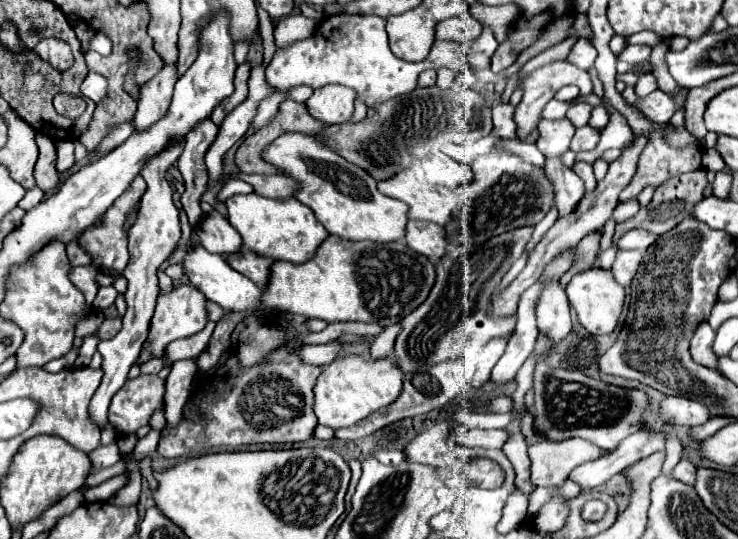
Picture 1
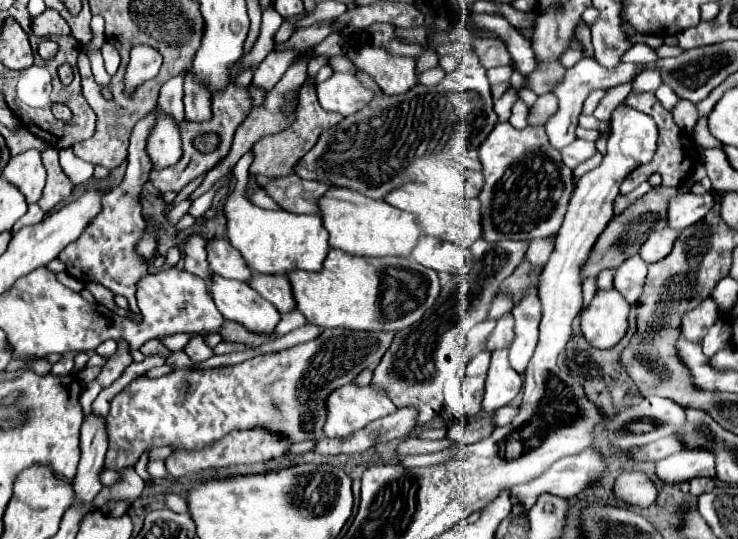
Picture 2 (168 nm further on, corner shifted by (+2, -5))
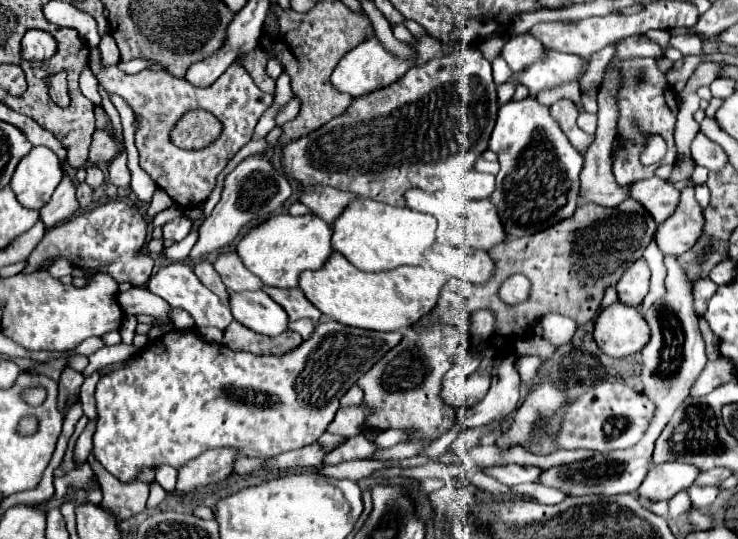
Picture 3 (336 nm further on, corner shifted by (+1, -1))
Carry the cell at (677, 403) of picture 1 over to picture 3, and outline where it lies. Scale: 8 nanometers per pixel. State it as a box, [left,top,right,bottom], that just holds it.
[557,382,655,452]

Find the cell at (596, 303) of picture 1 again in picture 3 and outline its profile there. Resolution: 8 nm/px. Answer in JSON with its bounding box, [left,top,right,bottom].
[593,302,649,358]

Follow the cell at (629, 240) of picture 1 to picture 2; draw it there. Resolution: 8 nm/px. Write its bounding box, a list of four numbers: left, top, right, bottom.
[640,226,678,264]

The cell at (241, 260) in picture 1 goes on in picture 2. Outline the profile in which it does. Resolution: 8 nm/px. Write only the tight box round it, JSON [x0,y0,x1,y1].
[248,274,296,312]

